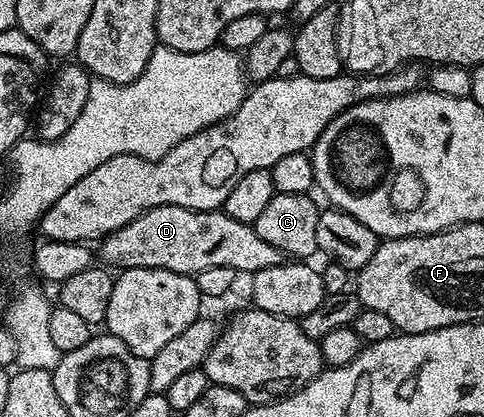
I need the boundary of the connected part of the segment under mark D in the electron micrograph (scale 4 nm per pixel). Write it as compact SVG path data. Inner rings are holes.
M170 203L135 217L135 221L123 225L123 229L115 229L115 233L100 240L99 247L100 262L109 269L167 269L192 276L216 267L252 273L283 262L282 253L275 245L267 245L253 226L227 217L224 210L192 211Z

